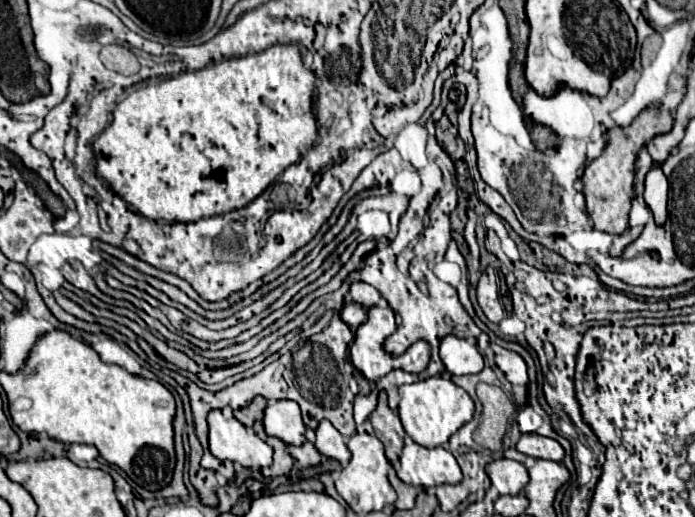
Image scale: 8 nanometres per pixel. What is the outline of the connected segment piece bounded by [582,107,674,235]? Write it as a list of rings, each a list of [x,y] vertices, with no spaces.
[[[644,109],[628,127],[614,127],[608,131],[608,145],[604,153],[594,159],[582,175],[584,183],[584,197],[586,197],[586,209],[588,215],[598,231],[604,233],[614,233],[620,235],[628,229],[628,211],[630,211],[630,201],[632,201],[632,179],[634,179],[634,169],[636,169],[636,157],[638,151],[656,135],[668,133],[672,129],[672,115],[666,109]]]

